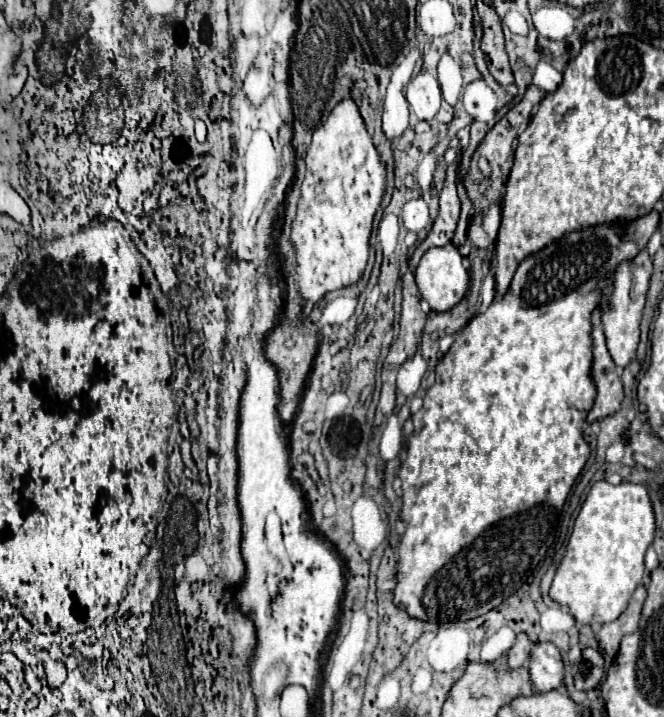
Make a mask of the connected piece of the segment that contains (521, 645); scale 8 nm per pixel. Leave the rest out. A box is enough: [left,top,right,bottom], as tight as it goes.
[508,634,532,670]

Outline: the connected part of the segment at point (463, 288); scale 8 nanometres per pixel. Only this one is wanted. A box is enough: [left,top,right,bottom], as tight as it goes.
[416,244,470,312]

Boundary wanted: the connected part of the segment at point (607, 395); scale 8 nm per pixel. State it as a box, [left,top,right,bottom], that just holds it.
[588,306,624,422]

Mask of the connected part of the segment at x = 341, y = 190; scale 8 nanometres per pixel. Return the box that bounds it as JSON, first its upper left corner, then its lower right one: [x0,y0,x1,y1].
[290,98,386,322]

